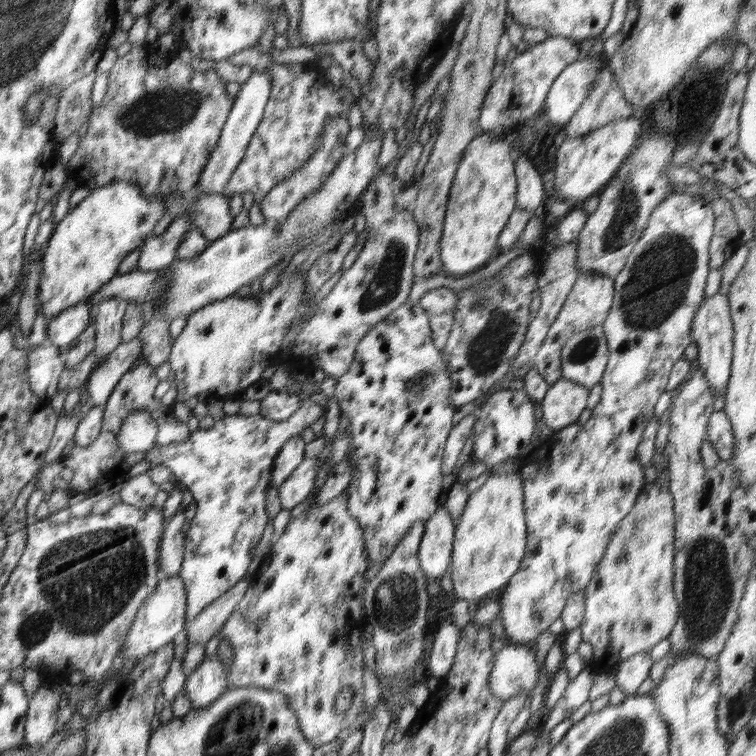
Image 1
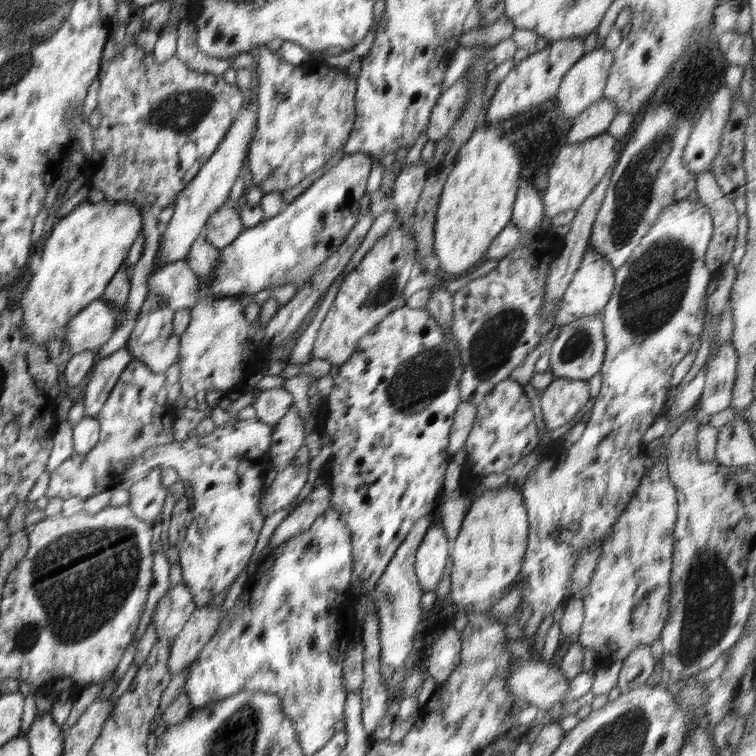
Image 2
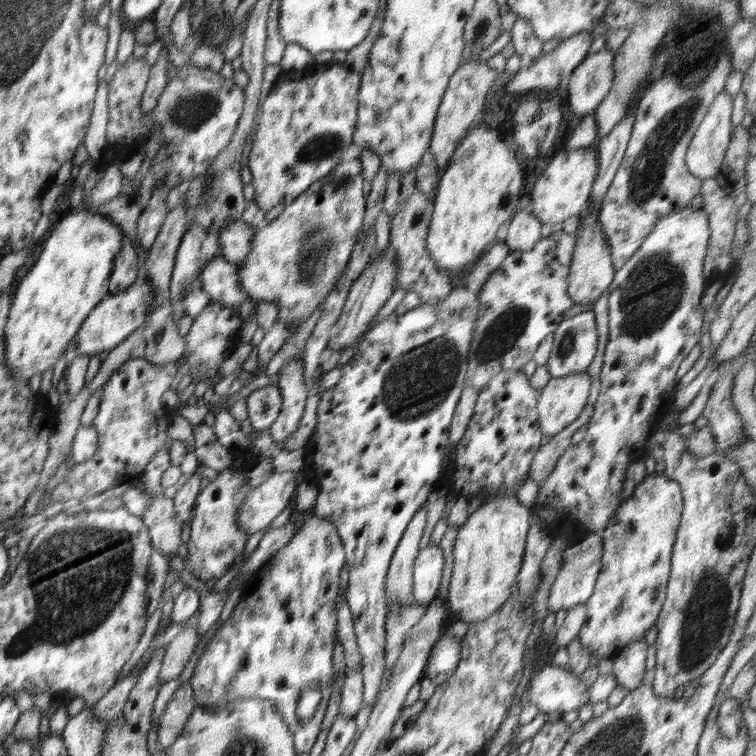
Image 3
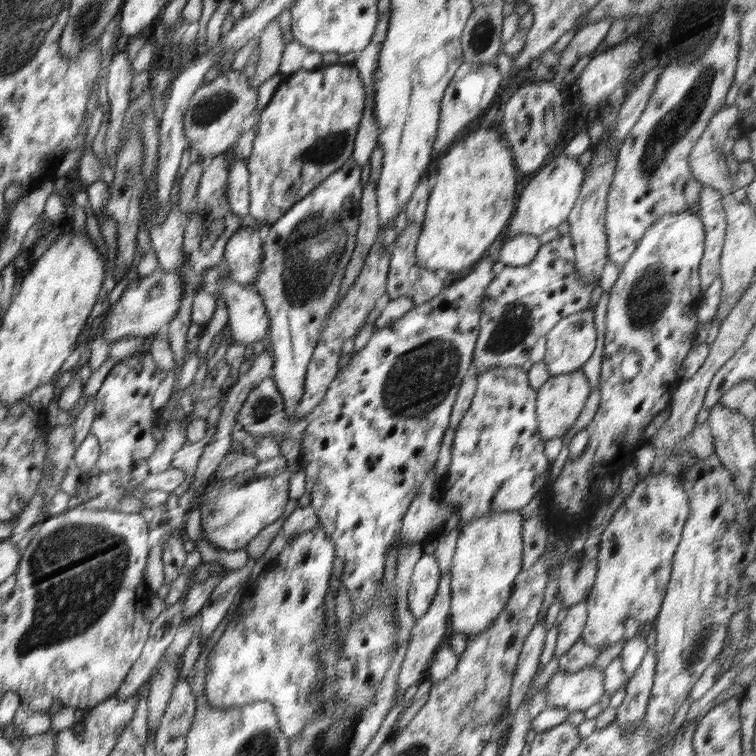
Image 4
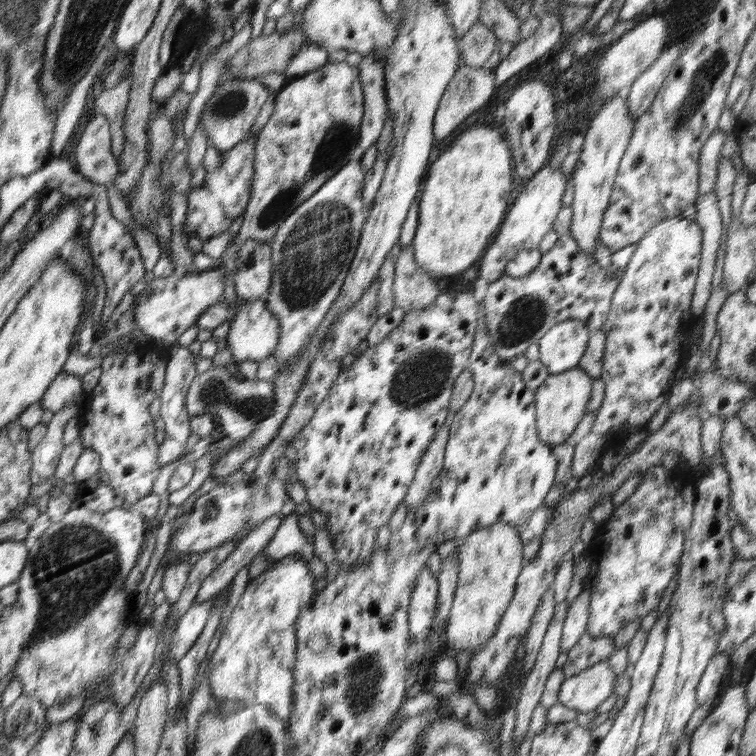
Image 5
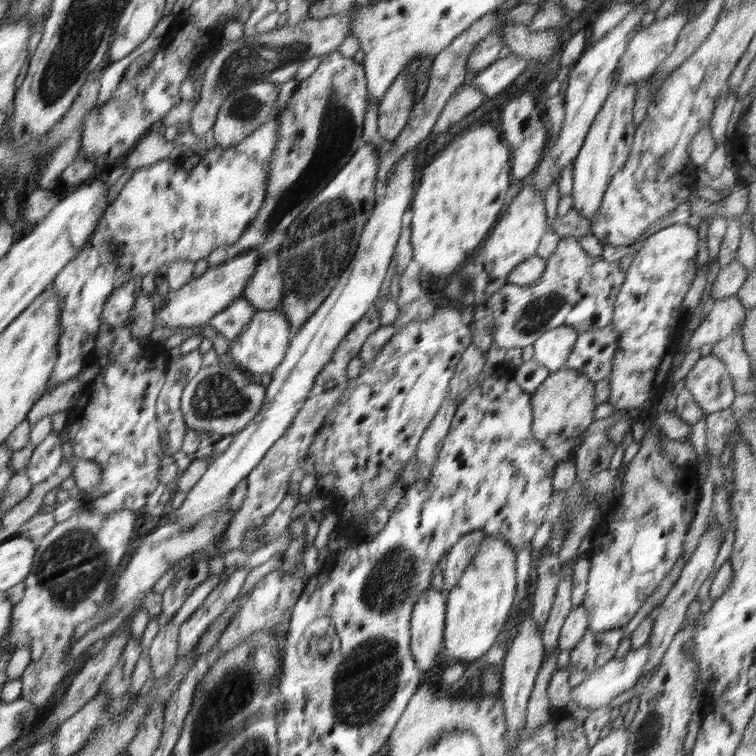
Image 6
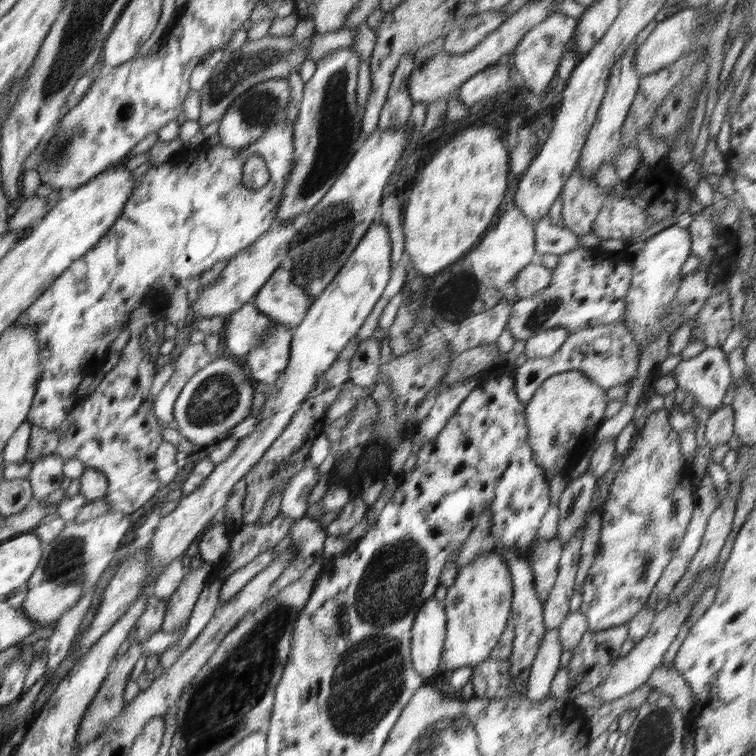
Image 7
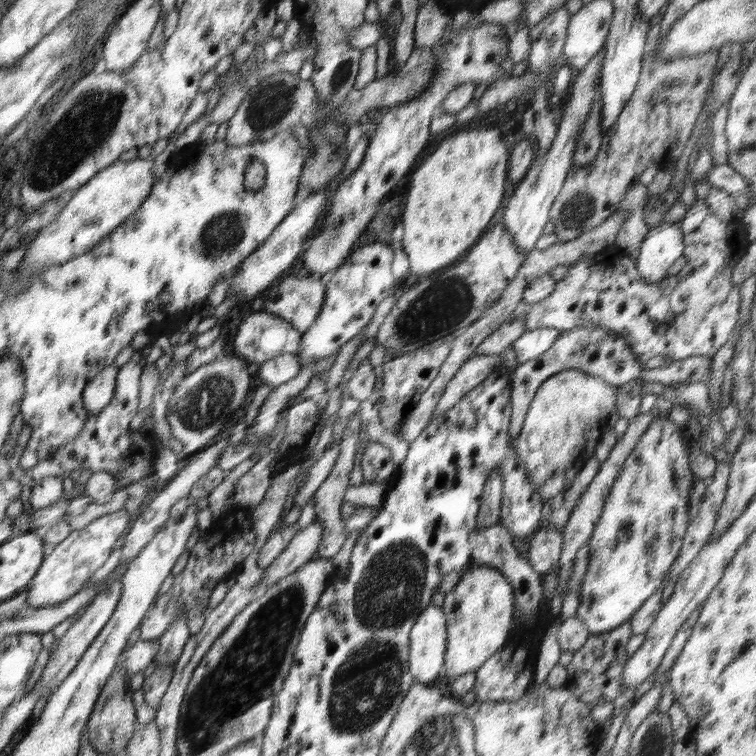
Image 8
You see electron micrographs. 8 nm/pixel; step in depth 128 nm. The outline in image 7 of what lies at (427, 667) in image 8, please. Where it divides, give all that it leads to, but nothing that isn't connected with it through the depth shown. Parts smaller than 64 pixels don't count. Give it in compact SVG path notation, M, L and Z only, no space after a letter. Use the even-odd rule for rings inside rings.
M430 597L417 612L411 628L411 663L423 679L439 668L447 631L444 602Z

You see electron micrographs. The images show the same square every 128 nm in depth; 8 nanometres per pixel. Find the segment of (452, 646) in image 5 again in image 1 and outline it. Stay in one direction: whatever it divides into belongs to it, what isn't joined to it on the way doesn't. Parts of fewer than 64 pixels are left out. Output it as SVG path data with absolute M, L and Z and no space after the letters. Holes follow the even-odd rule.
M519 472L491 474L486 483L468 497L455 526L449 566L454 594L459 599L478 601L490 596L498 598L498 590L503 590L510 578L519 571L527 540L523 491Z

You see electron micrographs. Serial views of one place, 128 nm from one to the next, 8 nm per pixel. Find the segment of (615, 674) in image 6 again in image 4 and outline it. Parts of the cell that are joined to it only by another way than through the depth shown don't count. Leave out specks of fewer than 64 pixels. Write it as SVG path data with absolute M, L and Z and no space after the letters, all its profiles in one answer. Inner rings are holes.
M586 667L573 673L558 670L546 685L547 706L562 707L569 713L588 710L602 698L604 694L603 680L603 669L596 667Z

